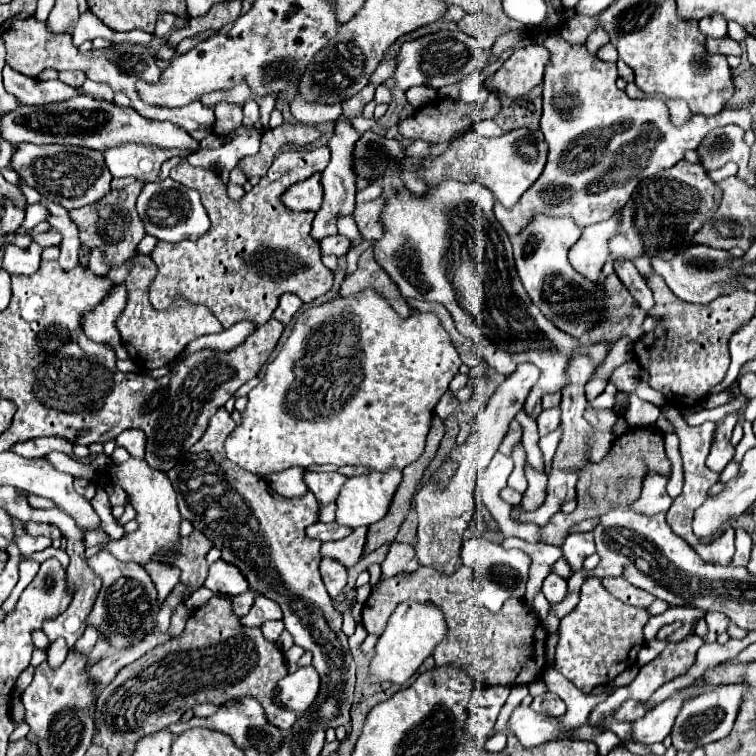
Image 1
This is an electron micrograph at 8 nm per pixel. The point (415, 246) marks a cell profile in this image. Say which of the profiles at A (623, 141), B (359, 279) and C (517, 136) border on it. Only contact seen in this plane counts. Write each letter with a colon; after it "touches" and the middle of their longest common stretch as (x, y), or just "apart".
A: touches (499, 221)
B: touches (381, 267)
C: touches (468, 180)

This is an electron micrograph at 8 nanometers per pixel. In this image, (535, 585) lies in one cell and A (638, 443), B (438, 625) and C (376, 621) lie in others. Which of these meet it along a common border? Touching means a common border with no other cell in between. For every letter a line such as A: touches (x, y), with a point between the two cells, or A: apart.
A: touches (550, 544)
B: apart
C: touches (527, 605)

